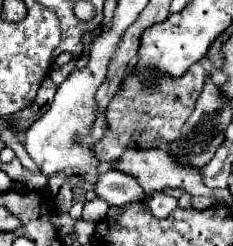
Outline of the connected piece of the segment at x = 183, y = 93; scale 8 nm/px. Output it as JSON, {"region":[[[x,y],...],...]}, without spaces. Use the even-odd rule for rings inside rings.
{"region":[[[193,64],[191,70],[181,76],[159,76],[159,72],[143,72],[143,76],[131,76],[123,80],[123,88],[117,90],[109,108],[109,130],[105,138],[95,146],[95,156],[101,162],[115,162],[127,148],[165,148],[169,142],[181,136],[181,126],[195,110],[195,102],[207,80],[207,72],[201,64]]]}

